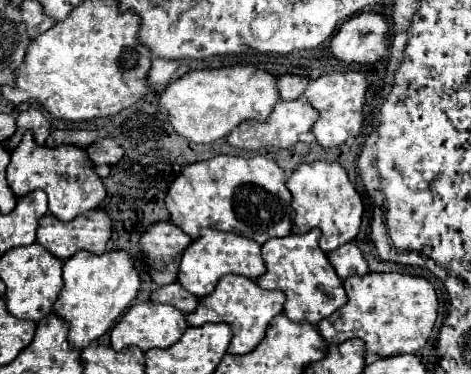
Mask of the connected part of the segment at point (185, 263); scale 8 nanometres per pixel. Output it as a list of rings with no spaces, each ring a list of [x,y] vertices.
[[[204,229],[202,237],[192,241],[192,245],[182,255],[180,271],[178,271],[178,283],[184,289],[188,289],[190,293],[194,293],[196,297],[206,297],[214,291],[218,279],[228,275],[228,273],[242,275],[242,277],[248,277],[252,281],[256,281],[260,275],[264,275],[266,265],[260,257],[260,245],[256,245],[256,241],[244,239],[236,233]]]

